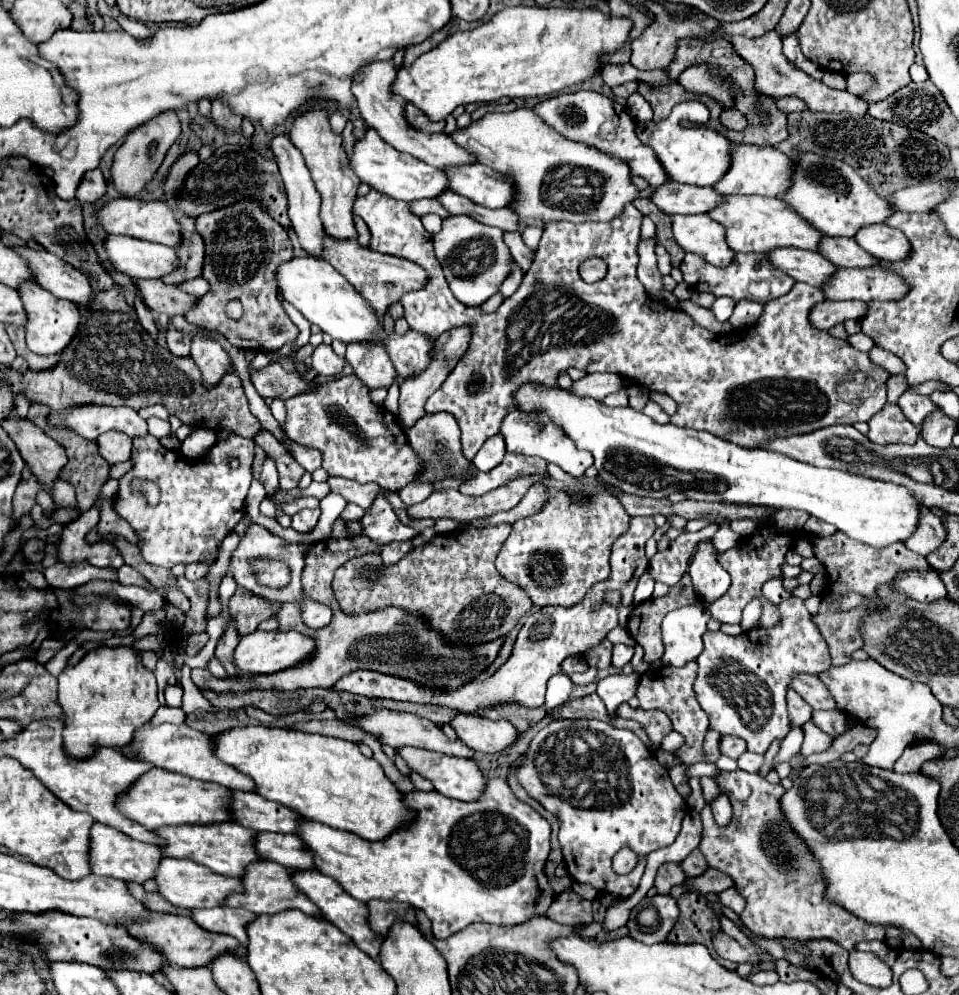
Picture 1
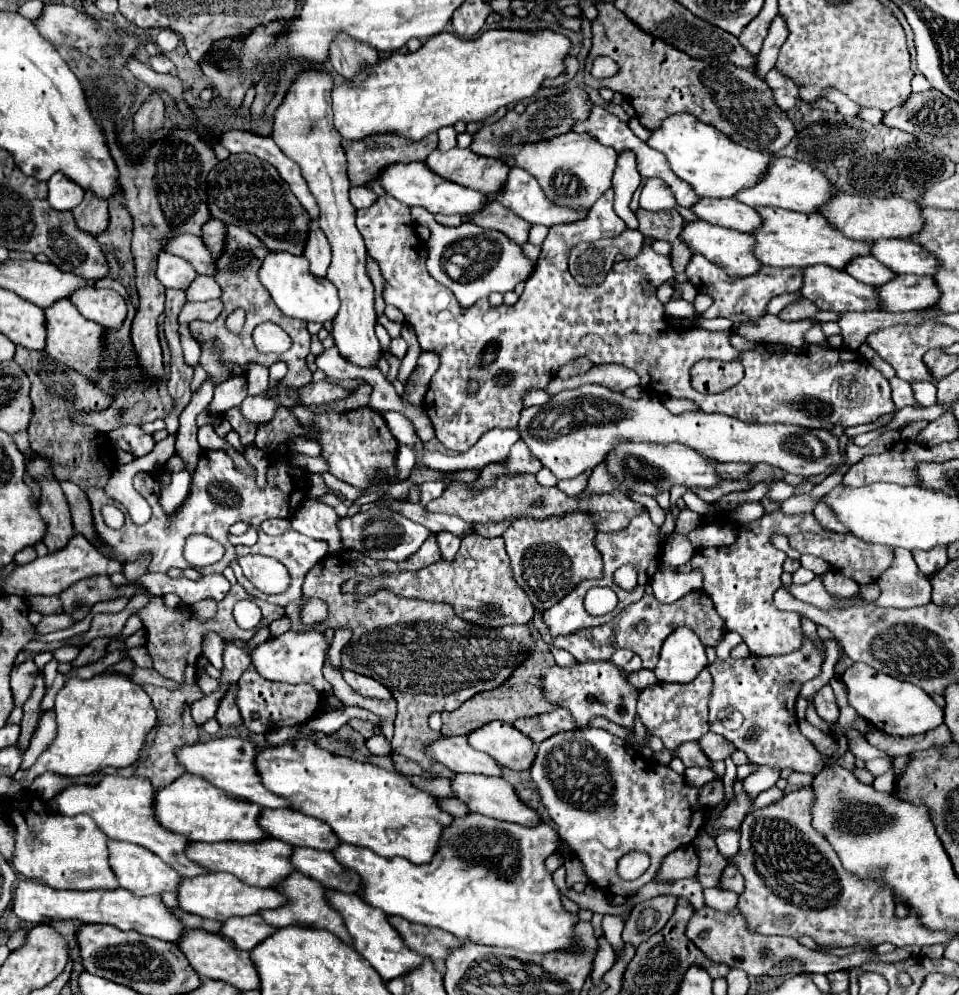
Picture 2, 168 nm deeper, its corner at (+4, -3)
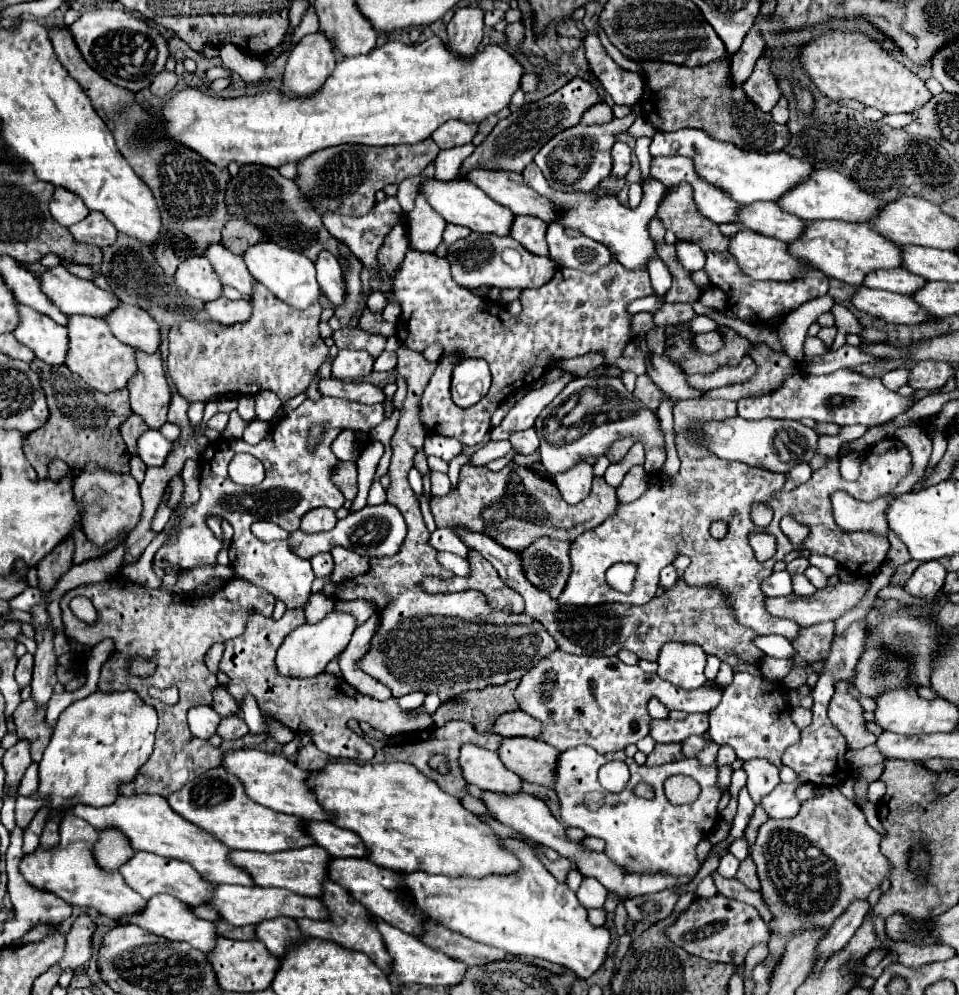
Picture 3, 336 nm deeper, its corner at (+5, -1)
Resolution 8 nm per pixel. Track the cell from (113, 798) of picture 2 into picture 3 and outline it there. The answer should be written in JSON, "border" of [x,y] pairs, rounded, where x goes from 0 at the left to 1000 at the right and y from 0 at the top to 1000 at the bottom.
{"border":[[[125,798],[119,808],[104,810],[104,812],[98,812],[92,808],[79,808],[75,812],[75,816],[79,820],[88,822],[90,826],[94,826],[102,834],[119,832],[119,834],[127,836],[140,854],[152,854],[152,856],[161,856],[165,860],[196,866],[202,874],[206,874],[206,878],[215,886],[221,886],[221,888],[254,888],[254,890],[265,888],[263,882],[254,874],[250,874],[248,870],[238,866],[238,862],[236,862],[238,852],[234,848],[229,848],[223,840],[219,840],[211,832],[188,822],[181,814],[177,814],[173,802],[169,802],[169,800],[161,800],[161,798],[127,800]]]}

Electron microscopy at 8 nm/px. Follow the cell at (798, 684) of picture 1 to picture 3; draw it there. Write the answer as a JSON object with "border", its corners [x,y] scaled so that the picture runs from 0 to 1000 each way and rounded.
{"border":[[[870,697],[863,710],[863,722],[880,738],[886,752],[913,748],[913,740],[901,732],[899,710],[886,697]]]}

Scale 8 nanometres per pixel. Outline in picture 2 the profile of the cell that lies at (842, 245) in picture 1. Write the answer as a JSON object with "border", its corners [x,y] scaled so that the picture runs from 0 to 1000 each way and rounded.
{"border":[[[896,259],[896,263],[887,263],[887,267],[883,267],[883,275],[908,287],[921,287],[935,277],[929,269],[917,265],[914,259]]]}

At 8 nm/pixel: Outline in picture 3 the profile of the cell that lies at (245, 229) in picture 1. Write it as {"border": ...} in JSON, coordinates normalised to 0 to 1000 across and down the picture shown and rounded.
{"border":[[[265,283],[261,306],[263,318],[257,326],[234,328],[194,322],[177,332],[173,370],[184,392],[194,402],[204,404],[238,394],[269,396],[271,392],[284,392],[298,404],[321,390],[342,356],[342,348],[332,338],[336,308],[327,306],[319,312],[300,310],[269,283]]]}

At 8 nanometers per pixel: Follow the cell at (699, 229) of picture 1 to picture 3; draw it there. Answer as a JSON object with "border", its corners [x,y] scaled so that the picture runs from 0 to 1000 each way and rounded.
{"border":[[[772,231],[761,237],[759,253],[767,259],[772,271],[786,281],[826,281],[840,271],[820,251],[820,243],[795,237],[784,231]]]}

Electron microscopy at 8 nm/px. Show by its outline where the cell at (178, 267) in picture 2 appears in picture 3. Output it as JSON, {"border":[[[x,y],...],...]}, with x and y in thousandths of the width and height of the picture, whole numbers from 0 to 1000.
{"border":[[[198,257],[190,261],[181,275],[181,283],[196,297],[206,299],[211,304],[219,304],[229,299],[229,281],[223,277],[219,263],[213,257]]]}

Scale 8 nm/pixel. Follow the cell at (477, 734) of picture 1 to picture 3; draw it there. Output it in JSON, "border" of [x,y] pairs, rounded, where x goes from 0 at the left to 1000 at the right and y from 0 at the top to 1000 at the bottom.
{"border":[[[548,740],[532,744],[526,742],[519,752],[519,760],[523,768],[544,780],[544,784],[571,792],[578,790],[578,770],[582,762],[582,754],[578,750]]]}

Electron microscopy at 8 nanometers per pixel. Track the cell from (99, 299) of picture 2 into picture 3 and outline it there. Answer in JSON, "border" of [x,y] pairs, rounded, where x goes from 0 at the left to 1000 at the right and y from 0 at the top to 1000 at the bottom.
{"border":[[[125,304],[123,310],[119,310],[119,314],[115,314],[108,322],[125,344],[154,356],[167,350],[167,326],[148,310]]]}

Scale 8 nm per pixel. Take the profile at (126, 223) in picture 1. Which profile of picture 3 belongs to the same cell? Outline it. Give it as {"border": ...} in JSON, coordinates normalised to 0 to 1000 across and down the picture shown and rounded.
{"border":[[[219,245],[219,249],[215,249],[215,253],[211,257],[215,257],[215,261],[219,261],[223,273],[227,275],[231,285],[246,289],[254,299],[259,299],[263,295],[265,279],[261,277],[252,257],[238,253],[231,245]]]}

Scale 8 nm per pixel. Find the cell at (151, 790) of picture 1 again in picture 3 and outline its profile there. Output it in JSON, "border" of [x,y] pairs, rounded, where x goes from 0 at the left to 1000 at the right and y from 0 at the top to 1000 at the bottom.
{"border":[[[231,770],[217,774],[213,780],[206,780],[196,786],[190,794],[177,798],[175,808],[184,818],[219,836],[240,854],[292,856],[325,848],[325,844],[313,834],[315,824],[311,820],[282,816],[282,812],[273,812],[257,800],[250,784],[240,780]]]}

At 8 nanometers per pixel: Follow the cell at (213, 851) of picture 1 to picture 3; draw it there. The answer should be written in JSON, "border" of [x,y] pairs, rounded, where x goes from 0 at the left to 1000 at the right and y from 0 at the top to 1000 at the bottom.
{"border":[[[325,848],[319,852],[307,852],[302,856],[257,856],[257,854],[240,854],[238,864],[246,868],[248,872],[257,874],[265,888],[269,890],[286,890],[286,892],[298,892],[302,896],[319,898],[319,901],[334,901],[336,898],[336,886],[340,884],[340,866],[344,864],[344,858]]]}

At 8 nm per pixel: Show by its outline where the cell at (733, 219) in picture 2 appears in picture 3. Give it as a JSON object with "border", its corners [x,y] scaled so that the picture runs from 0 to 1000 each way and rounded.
{"border":[[[805,203],[776,205],[770,211],[770,225],[797,237],[811,239],[815,243],[828,243],[836,235],[836,221],[813,211]]]}

